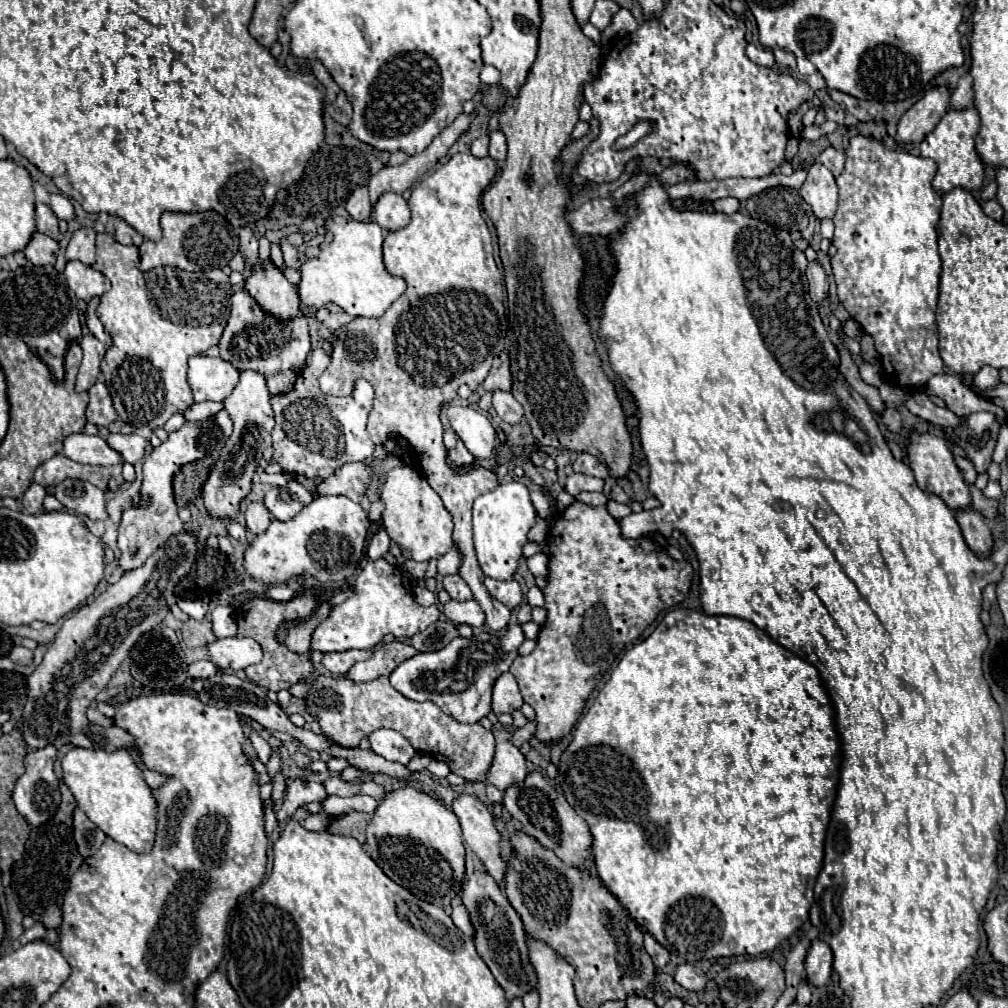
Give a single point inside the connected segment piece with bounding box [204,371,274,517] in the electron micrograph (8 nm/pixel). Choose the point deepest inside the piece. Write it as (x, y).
(249, 408)

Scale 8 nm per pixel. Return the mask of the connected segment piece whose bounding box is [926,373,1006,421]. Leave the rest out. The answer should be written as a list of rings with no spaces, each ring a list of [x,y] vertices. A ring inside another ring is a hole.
[[[946,373],[934,375],[926,385],[926,393],[944,399],[948,409],[960,417],[968,417],[970,413],[978,413],[978,411],[988,411],[994,413],[998,421],[1006,419],[1004,409],[988,401],[988,397],[982,397],[974,393],[970,387],[966,387],[960,381],[960,375],[946,375]]]

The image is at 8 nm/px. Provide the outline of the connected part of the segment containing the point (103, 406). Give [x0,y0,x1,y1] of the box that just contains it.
[86,381,118,427]

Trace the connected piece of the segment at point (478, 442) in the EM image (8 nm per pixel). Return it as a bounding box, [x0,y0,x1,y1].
[446,405,496,457]

